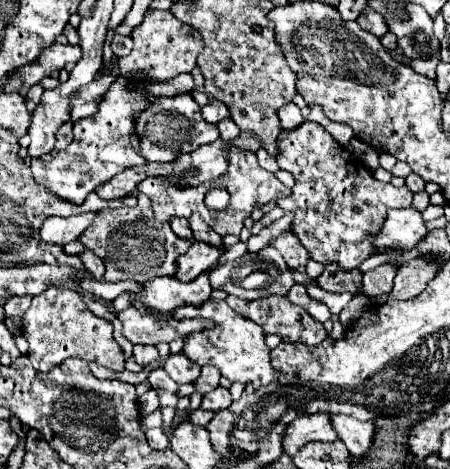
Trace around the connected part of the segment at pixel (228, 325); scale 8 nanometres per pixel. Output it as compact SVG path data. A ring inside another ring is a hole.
M208 300L200 308L180 306L172 314L178 316L178 318L182 318L182 316L190 316L190 318L202 316L202 318L212 318L216 322L216 326L212 330L196 332L196 334L188 336L188 340L184 340L184 354L190 360L196 360L196 364L200 364L200 366L212 364L212 366L220 368L222 376L228 378L230 382L240 382L240 384L250 384L252 382L254 390L278 380L280 372L276 368L272 368L272 364L270 364L270 348L264 342L262 328L258 324L252 324L250 320L244 320L244 316L234 312L224 300L222 302Z

